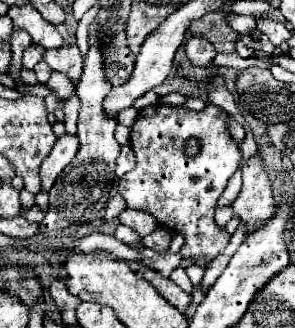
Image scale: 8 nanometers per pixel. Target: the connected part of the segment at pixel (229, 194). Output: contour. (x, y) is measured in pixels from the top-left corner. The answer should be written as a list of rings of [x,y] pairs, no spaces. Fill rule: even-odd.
[[[238,168],[238,170],[236,170],[236,174],[230,178],[230,182],[228,182],[226,190],[222,192],[222,198],[218,200],[218,206],[232,204],[232,202],[234,202],[234,198],[238,196],[240,188],[242,188],[242,168]]]

